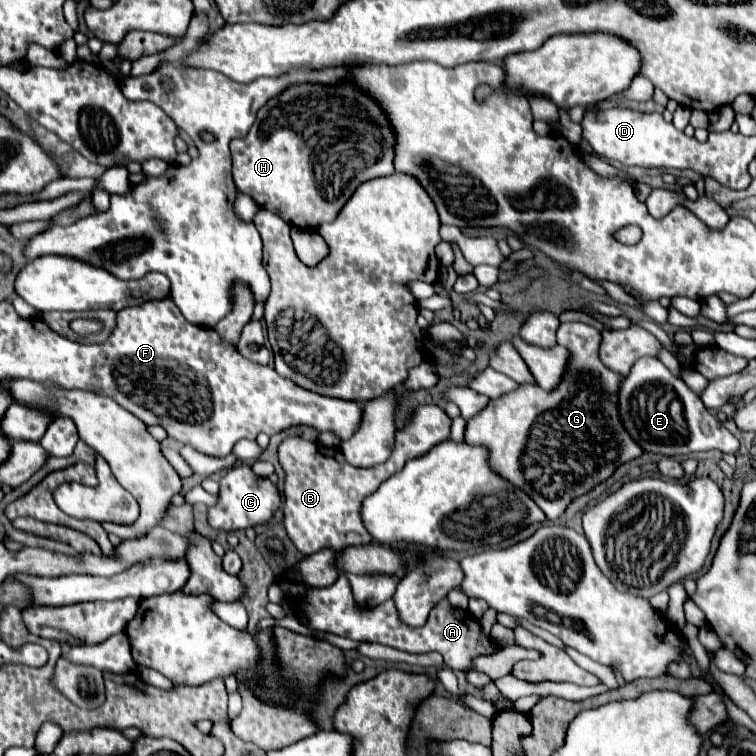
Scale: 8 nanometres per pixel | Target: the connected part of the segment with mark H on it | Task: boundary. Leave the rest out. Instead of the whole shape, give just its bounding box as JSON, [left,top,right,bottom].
[230,81,396,231]

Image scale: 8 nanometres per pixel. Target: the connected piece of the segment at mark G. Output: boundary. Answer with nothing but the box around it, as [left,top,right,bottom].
[464,323,642,521]

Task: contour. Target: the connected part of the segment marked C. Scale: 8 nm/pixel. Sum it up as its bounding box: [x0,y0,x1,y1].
[208,465,282,531]

